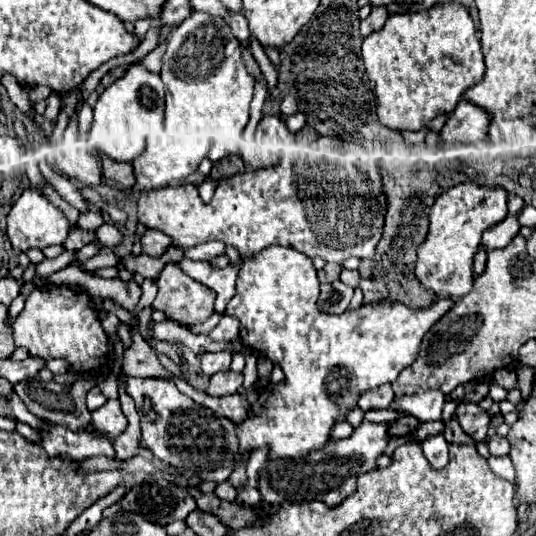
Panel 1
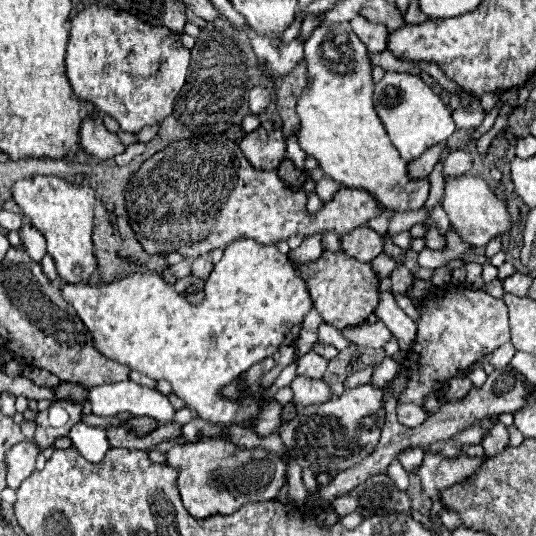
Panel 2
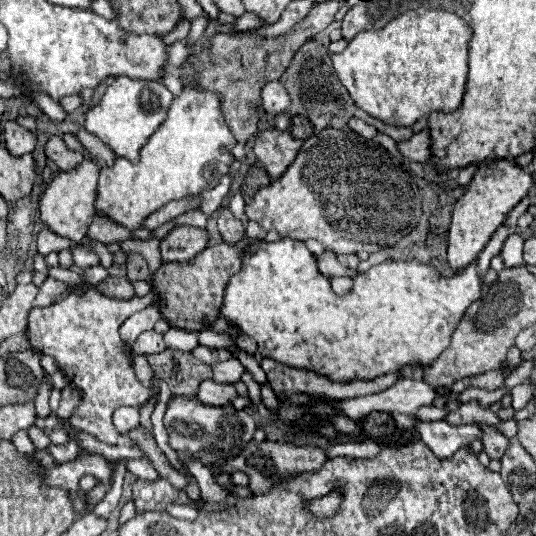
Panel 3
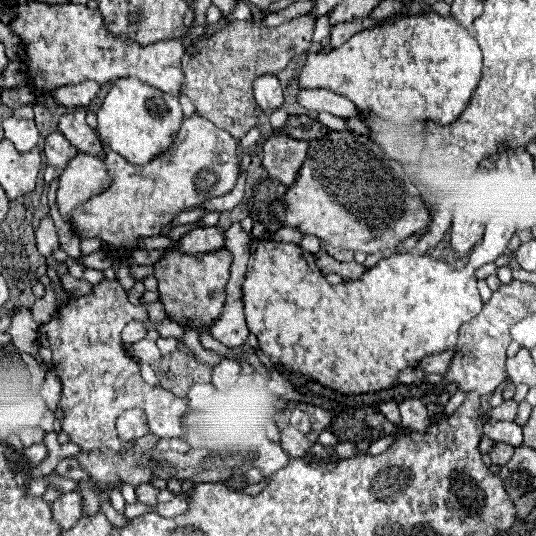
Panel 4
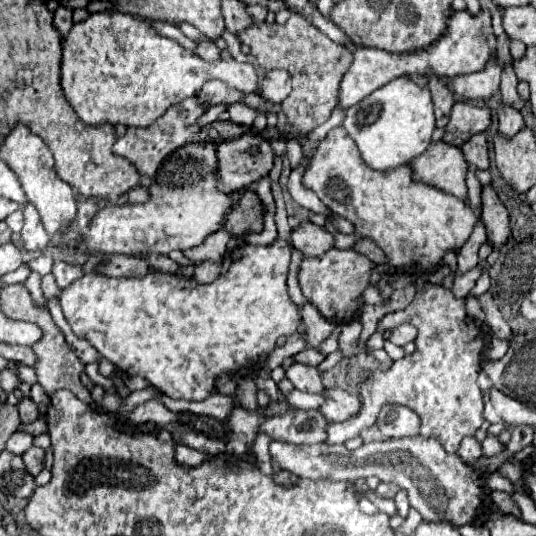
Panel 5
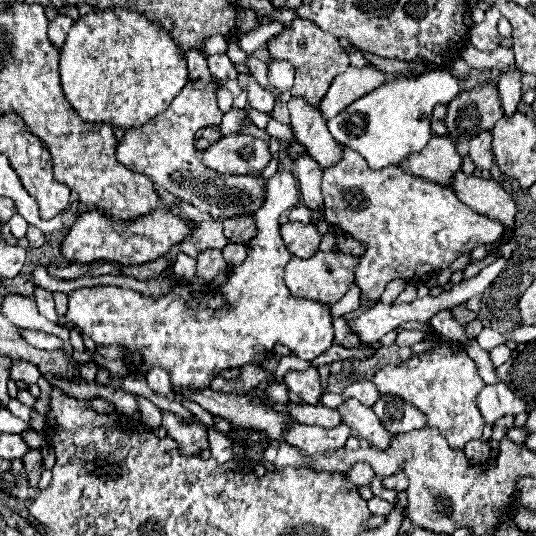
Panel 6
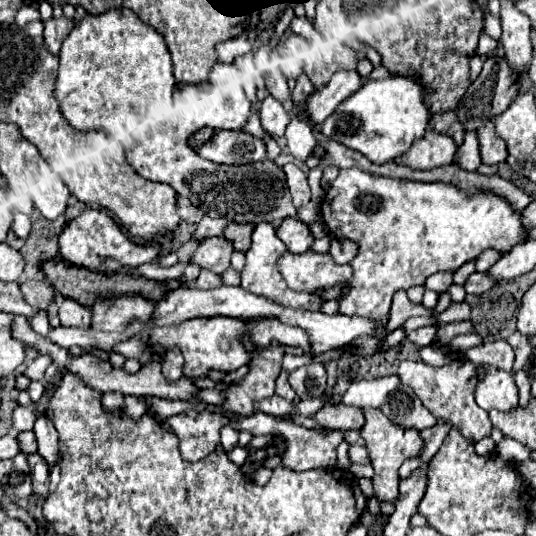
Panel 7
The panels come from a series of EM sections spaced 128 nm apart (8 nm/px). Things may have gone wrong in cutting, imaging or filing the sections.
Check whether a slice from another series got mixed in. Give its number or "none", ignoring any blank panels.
none

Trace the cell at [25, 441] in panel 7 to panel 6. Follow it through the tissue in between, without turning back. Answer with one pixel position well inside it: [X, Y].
[36, 440]

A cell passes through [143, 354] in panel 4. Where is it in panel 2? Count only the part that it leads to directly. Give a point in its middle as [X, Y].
[377, 336]

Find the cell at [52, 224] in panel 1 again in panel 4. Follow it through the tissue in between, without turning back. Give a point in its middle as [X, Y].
[85, 176]

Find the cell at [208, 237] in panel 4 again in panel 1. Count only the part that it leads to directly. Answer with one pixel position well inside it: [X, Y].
[153, 242]

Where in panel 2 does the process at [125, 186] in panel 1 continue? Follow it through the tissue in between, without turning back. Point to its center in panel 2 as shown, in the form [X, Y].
[422, 167]

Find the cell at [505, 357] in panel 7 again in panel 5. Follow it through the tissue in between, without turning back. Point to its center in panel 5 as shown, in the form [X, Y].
[497, 349]

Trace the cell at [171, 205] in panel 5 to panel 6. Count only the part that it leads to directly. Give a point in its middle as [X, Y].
[94, 237]

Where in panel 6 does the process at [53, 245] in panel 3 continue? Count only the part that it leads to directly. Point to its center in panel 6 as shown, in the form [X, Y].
[485, 195]

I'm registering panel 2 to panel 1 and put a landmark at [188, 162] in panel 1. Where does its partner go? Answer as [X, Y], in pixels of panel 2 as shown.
[340, 162]

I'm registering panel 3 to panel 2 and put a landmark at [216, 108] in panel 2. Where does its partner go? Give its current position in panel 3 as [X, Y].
[319, 108]

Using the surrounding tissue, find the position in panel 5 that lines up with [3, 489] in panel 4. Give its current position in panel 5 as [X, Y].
[532, 489]

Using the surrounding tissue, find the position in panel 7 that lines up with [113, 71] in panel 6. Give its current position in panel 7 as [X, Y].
[108, 73]

